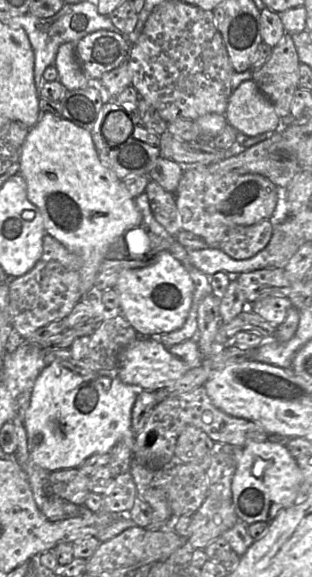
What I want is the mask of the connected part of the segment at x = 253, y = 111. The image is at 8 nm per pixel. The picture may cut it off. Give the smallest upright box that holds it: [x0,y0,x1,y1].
[225,80,281,136]

